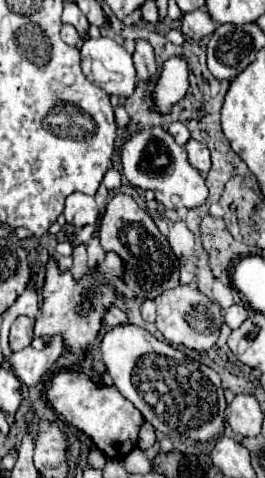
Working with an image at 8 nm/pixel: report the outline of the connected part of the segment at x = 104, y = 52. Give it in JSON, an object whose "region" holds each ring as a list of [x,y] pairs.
{"region":[[[100,36],[84,42],[82,72],[110,96],[130,98],[136,88],[136,68],[132,54],[116,40]]]}

